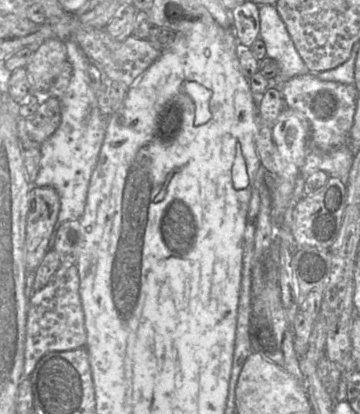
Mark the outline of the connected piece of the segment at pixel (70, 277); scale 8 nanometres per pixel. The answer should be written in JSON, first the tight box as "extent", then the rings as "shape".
{"extent":[24,264,87,377],"shape":[[[61,264],[50,281],[39,291],[31,294],[28,300],[24,377],[30,376],[38,361],[47,353],[85,348],[87,334],[84,312],[80,297],[80,279],[76,264]]]}

